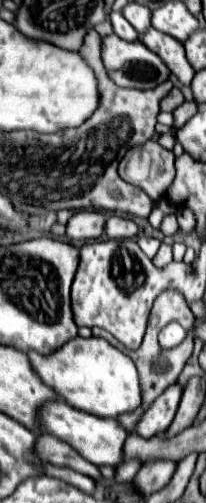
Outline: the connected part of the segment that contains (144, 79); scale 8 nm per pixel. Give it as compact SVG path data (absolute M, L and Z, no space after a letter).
M116 35L102 37L102 61L108 75L120 87L154 89L170 79L164 61L140 41L124 41Z

